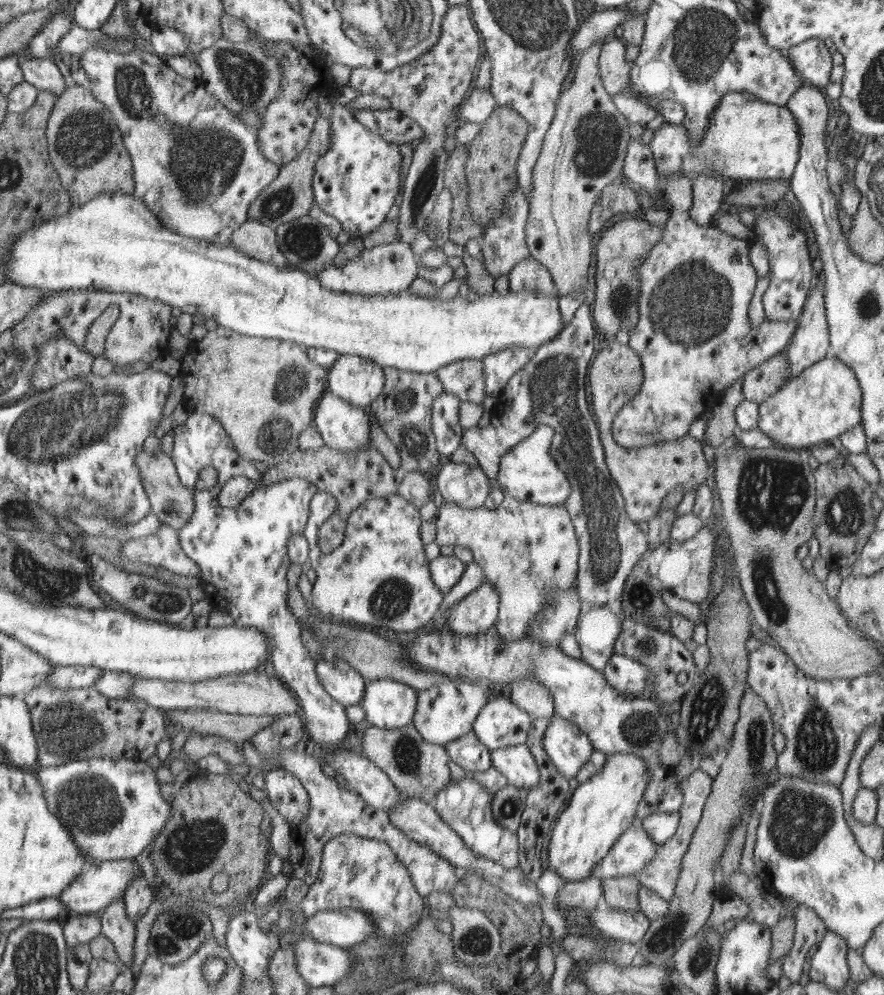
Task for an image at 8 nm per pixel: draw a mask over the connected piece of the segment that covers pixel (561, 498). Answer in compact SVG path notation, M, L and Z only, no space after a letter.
M539 424L522 442L510 448L502 455L497 472L497 480L503 492L517 500L538 505L564 505L571 493L570 482L564 471L559 469L549 450L554 430L545 424Z

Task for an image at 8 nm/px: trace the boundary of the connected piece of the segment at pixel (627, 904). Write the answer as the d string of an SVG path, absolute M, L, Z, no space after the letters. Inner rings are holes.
M622 875L606 878L602 879L602 884L602 902L606 902L610 909L638 911L641 907L638 900L639 884L641 882L636 876Z

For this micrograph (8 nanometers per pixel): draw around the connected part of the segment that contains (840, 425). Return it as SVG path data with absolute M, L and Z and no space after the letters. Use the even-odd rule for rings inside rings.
M831 353L799 375L791 378L781 389L759 404L757 427L778 447L814 448L838 438L844 430L861 423L862 389L849 366Z

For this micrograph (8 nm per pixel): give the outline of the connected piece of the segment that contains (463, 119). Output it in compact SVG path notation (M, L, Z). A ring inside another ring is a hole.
M475 89L471 92L469 101L460 106L455 115L456 124L484 123L497 107L490 90Z

